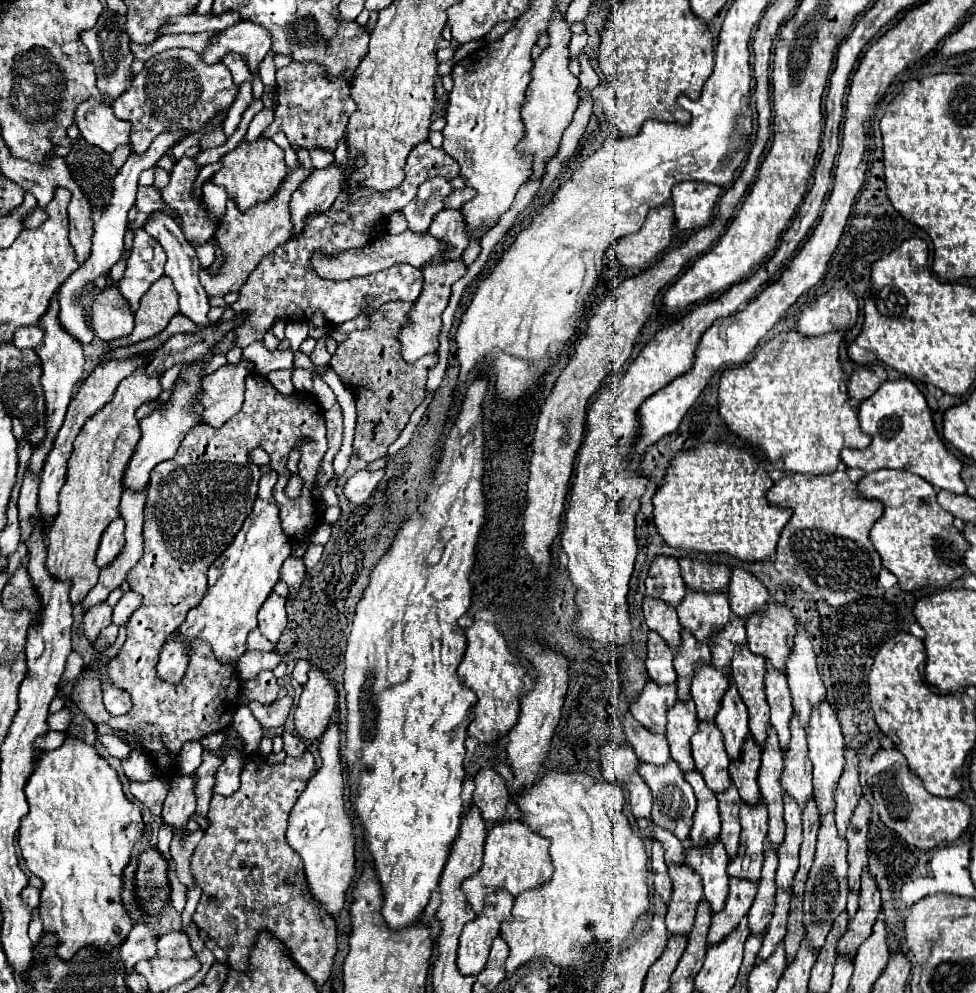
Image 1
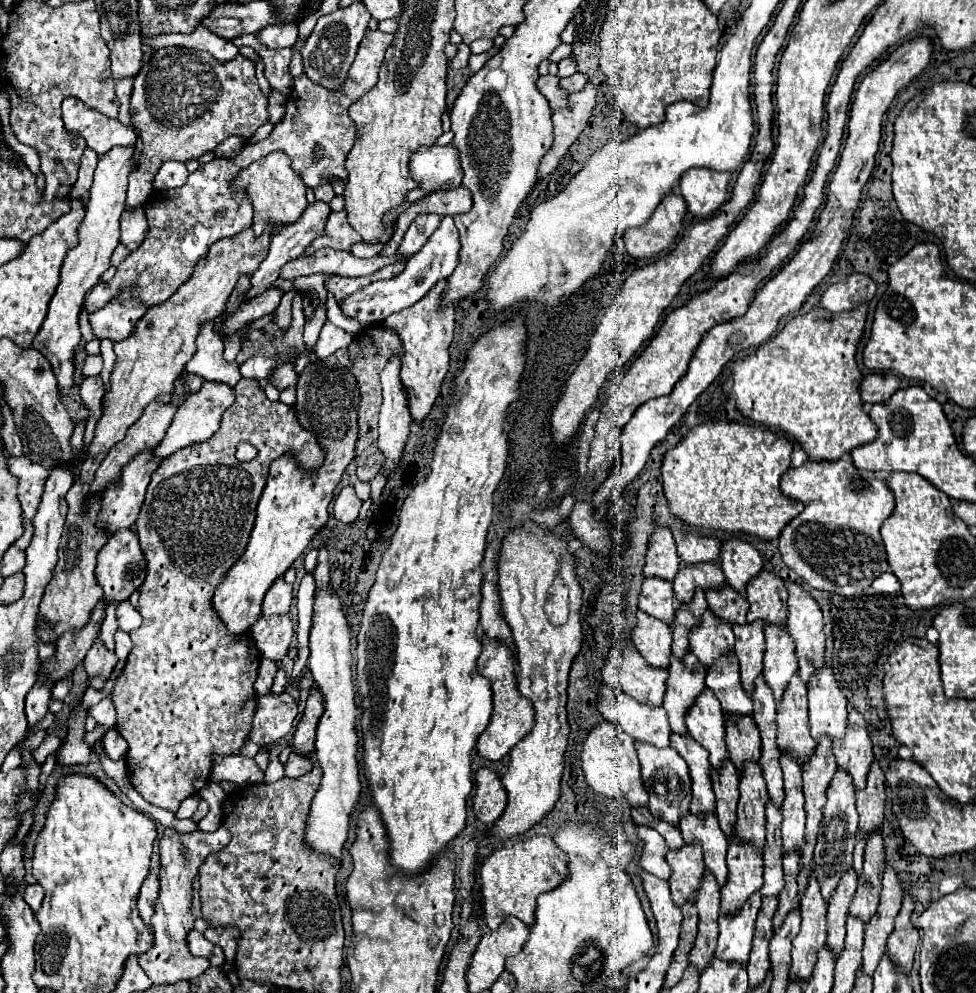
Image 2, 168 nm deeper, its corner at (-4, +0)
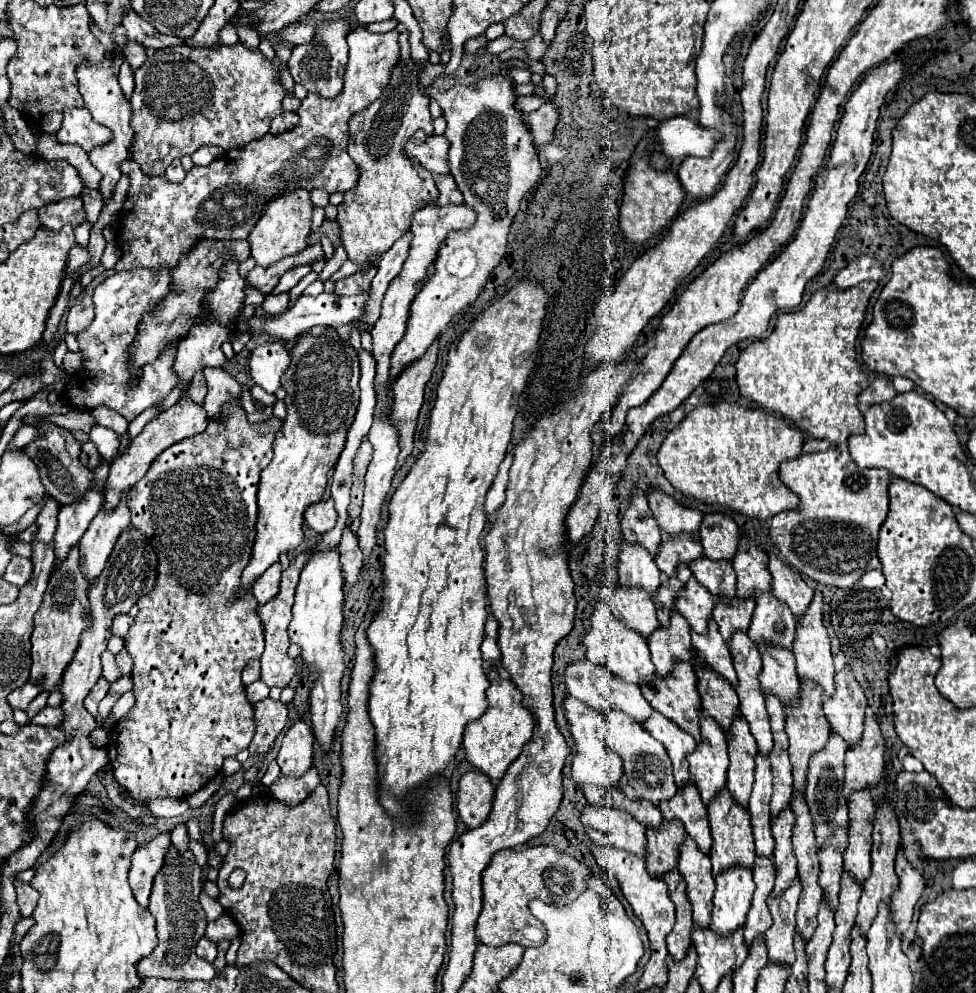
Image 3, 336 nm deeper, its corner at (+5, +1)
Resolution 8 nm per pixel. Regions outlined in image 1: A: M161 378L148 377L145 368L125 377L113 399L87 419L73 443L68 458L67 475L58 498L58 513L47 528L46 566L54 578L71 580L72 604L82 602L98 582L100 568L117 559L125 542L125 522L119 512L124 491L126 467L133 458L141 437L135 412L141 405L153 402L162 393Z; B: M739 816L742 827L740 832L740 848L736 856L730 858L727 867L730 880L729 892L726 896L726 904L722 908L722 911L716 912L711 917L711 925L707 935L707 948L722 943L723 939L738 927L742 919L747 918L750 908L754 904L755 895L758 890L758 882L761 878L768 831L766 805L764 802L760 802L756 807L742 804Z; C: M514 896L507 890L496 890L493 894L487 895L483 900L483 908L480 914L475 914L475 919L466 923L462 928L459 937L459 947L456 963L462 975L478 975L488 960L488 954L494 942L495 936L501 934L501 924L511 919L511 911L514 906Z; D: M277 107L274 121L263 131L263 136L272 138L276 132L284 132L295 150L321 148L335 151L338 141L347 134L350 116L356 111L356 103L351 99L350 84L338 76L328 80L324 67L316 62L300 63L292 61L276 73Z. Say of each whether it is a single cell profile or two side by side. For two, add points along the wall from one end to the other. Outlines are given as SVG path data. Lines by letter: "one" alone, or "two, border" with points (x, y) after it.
A: two, border (120, 517), (117, 516), (101, 534), (94, 557), (94, 562), (99, 568)
B: two, border (729, 878), (737, 877), (757, 882)
C: one
D: one

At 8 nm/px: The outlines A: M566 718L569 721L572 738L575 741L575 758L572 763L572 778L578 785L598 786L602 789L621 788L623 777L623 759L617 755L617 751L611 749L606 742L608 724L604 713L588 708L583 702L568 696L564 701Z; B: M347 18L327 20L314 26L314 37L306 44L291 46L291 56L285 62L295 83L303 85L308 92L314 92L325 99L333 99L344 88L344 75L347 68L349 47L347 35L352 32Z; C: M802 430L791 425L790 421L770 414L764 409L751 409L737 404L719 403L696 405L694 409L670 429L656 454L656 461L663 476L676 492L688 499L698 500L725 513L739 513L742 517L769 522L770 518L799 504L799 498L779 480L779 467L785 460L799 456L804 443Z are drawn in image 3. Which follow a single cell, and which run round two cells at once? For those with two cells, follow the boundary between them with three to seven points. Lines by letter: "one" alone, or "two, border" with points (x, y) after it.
A: one
B: one
C: one

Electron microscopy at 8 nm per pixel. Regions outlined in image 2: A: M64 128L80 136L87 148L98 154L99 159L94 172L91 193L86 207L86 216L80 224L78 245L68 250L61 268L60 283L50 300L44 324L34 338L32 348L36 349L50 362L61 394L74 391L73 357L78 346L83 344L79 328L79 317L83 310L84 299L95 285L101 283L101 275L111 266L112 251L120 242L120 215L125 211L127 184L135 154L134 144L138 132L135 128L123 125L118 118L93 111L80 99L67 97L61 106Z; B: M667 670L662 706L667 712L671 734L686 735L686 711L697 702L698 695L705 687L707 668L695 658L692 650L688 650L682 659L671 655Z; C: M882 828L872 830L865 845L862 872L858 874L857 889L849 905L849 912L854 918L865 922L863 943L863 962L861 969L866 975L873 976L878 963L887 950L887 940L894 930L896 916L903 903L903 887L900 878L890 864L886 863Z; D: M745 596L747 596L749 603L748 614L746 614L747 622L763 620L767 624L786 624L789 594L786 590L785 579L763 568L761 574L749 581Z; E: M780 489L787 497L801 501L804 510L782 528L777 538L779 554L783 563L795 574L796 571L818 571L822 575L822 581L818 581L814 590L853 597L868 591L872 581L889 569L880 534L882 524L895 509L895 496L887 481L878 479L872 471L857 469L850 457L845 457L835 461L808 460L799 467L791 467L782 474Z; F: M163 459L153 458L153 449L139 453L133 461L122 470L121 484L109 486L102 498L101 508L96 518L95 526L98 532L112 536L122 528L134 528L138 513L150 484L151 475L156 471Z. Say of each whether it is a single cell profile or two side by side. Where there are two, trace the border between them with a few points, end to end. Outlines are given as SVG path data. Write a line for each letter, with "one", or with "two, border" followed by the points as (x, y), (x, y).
A: two, border (133, 146), (115, 146), (99, 156)
B: one
C: two, border (886, 863), (880, 880), (881, 890), (877, 906), (869, 920), (865, 922)
D: one
E: one
F: one

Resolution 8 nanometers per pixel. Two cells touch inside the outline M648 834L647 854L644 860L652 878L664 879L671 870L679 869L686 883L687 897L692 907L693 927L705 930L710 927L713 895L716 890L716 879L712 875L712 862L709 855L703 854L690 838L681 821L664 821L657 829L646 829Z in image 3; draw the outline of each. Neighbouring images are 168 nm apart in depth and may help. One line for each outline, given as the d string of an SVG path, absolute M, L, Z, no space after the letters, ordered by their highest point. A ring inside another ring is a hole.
M664 821L657 829L646 829L648 834L647 854L644 860L652 878L664 879L664 876L676 870L679 848L688 834L681 821Z
M689 835L679 848L677 869L686 883L693 927L705 930L710 927L716 879L712 875L709 855L703 854Z

